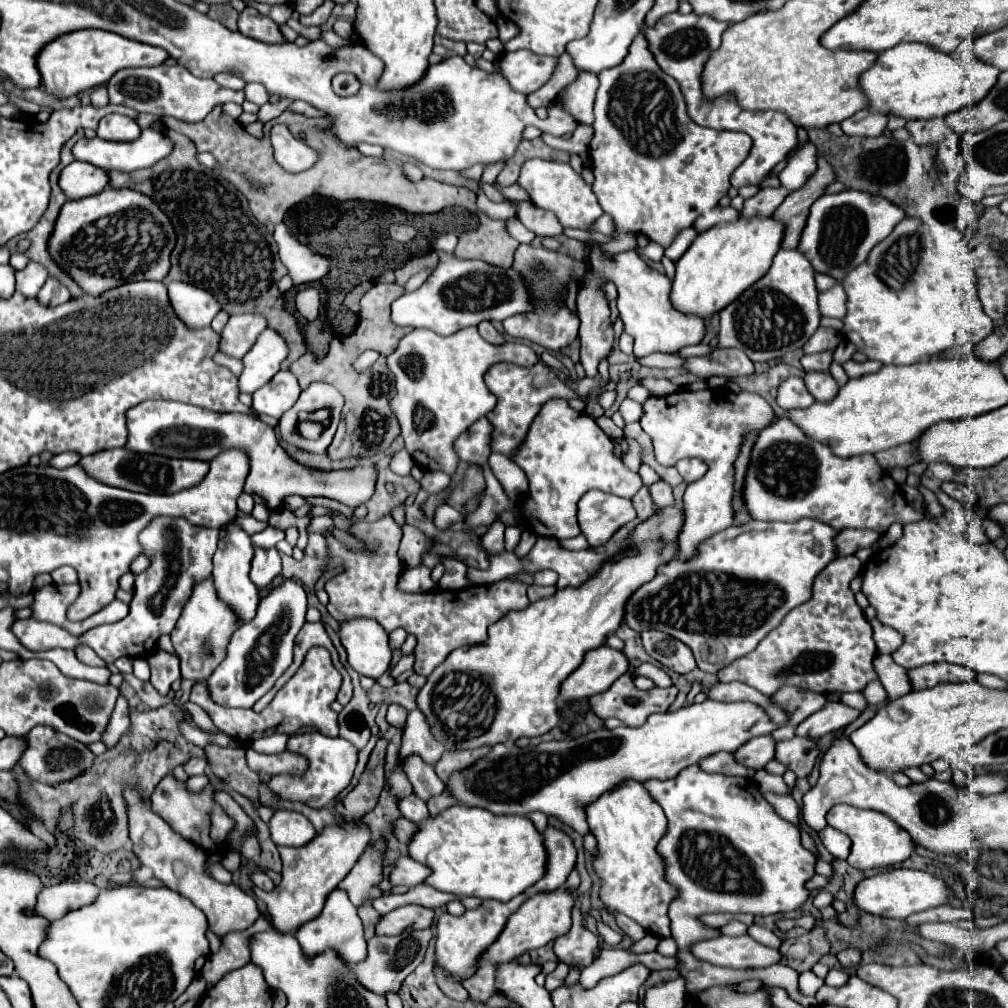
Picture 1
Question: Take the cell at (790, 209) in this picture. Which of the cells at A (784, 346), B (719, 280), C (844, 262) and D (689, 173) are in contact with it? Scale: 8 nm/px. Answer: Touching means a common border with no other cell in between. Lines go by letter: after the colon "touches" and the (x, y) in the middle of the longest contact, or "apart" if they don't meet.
A: touches (788, 249)
B: touches (781, 231)
C: touches (806, 219)
D: apart

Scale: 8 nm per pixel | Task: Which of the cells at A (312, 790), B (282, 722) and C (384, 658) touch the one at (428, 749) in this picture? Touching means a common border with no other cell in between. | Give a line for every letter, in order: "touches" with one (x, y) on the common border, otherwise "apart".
A: apart
B: apart
C: apart

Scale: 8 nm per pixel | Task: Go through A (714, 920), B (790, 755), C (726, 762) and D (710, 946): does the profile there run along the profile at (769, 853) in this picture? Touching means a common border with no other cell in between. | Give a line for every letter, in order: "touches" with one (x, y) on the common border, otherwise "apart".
A: touches (709, 913)
B: apart
C: touches (722, 773)
D: touches (713, 963)

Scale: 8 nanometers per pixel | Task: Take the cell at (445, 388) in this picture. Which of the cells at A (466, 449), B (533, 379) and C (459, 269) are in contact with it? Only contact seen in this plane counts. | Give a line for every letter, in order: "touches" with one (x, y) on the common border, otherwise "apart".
A: touches (460, 434)
B: touches (486, 384)
C: touches (439, 333)

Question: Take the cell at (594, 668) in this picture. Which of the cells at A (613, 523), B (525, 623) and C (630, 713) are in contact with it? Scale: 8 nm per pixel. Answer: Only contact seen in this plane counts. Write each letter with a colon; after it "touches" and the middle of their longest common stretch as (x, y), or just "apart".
A: apart
B: touches (574, 671)
C: touches (609, 687)

